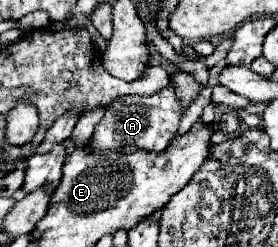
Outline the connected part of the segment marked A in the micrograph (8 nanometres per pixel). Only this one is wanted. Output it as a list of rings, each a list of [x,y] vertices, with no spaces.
[[[170,82],[156,94],[150,96],[122,96],[122,100],[114,100],[104,118],[98,122],[92,146],[96,152],[100,150],[118,150],[118,152],[134,152],[134,150],[150,150],[162,152],[170,140],[176,136],[182,118],[182,102],[176,96],[176,88]]]

